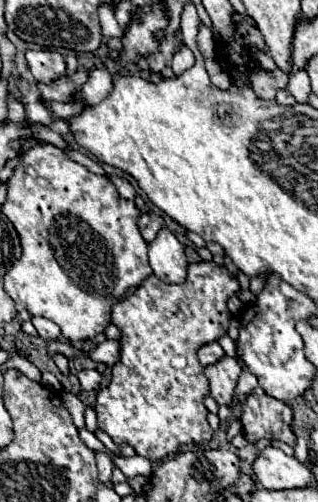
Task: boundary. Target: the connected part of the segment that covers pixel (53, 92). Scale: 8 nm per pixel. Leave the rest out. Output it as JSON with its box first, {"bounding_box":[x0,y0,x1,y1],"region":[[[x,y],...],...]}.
{"bounding_box":[39,71,89,103],"region":[[[77,71],[73,77],[63,77],[59,81],[53,81],[51,85],[45,85],[45,83],[39,83],[39,89],[43,93],[43,101],[49,103],[49,101],[67,101],[71,99],[79,87],[83,85],[83,81],[87,81],[87,75],[89,71]]]}

